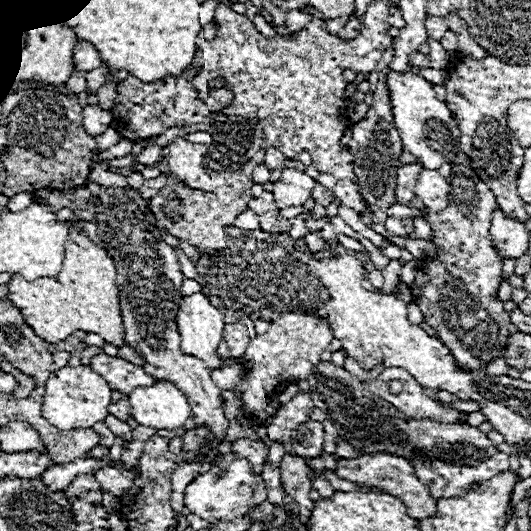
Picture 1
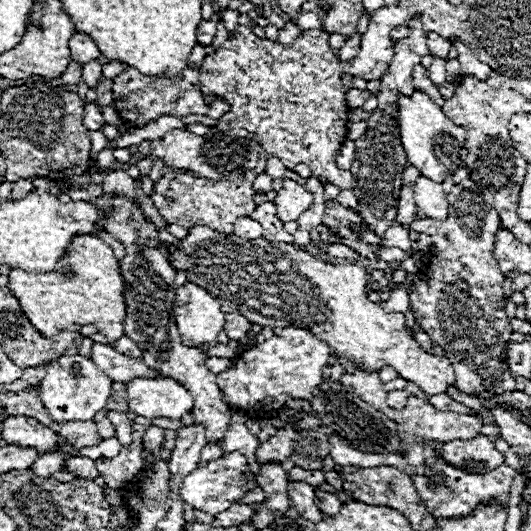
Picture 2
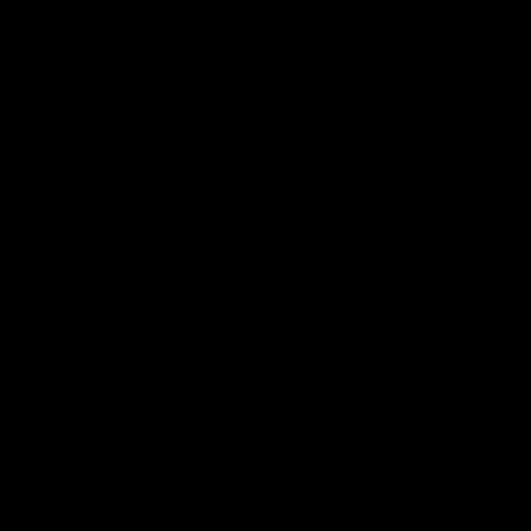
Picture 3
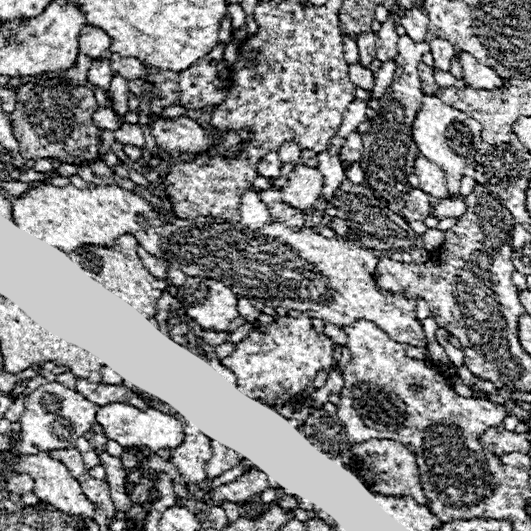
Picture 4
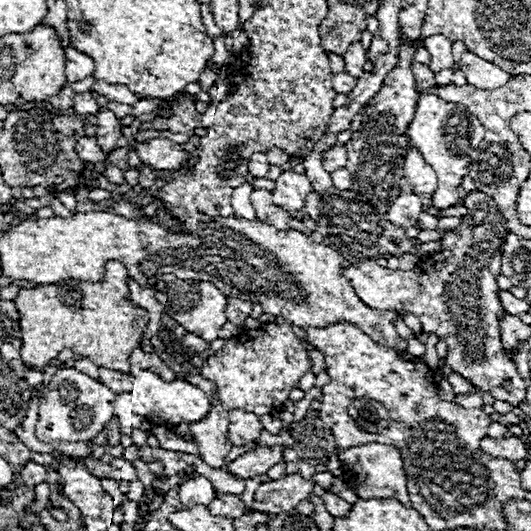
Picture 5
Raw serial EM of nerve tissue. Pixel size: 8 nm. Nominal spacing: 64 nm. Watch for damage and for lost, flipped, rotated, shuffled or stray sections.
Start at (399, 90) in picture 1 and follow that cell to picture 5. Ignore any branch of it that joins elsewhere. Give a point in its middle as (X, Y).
(445, 133)

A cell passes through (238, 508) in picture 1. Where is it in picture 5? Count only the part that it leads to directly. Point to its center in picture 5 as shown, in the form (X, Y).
(200, 492)

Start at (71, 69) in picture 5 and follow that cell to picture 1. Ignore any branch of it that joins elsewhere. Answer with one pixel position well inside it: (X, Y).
(86, 57)

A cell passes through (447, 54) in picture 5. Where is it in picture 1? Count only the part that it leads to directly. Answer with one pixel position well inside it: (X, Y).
(437, 28)

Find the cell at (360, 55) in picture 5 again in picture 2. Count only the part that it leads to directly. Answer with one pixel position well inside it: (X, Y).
(348, 51)

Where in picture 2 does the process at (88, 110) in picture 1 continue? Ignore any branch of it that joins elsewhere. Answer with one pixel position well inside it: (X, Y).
(93, 113)

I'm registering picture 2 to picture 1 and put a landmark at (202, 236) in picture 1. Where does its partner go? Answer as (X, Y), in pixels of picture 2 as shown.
(200, 225)

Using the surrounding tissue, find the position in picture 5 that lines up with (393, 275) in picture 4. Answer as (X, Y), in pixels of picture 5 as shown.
(380, 282)

